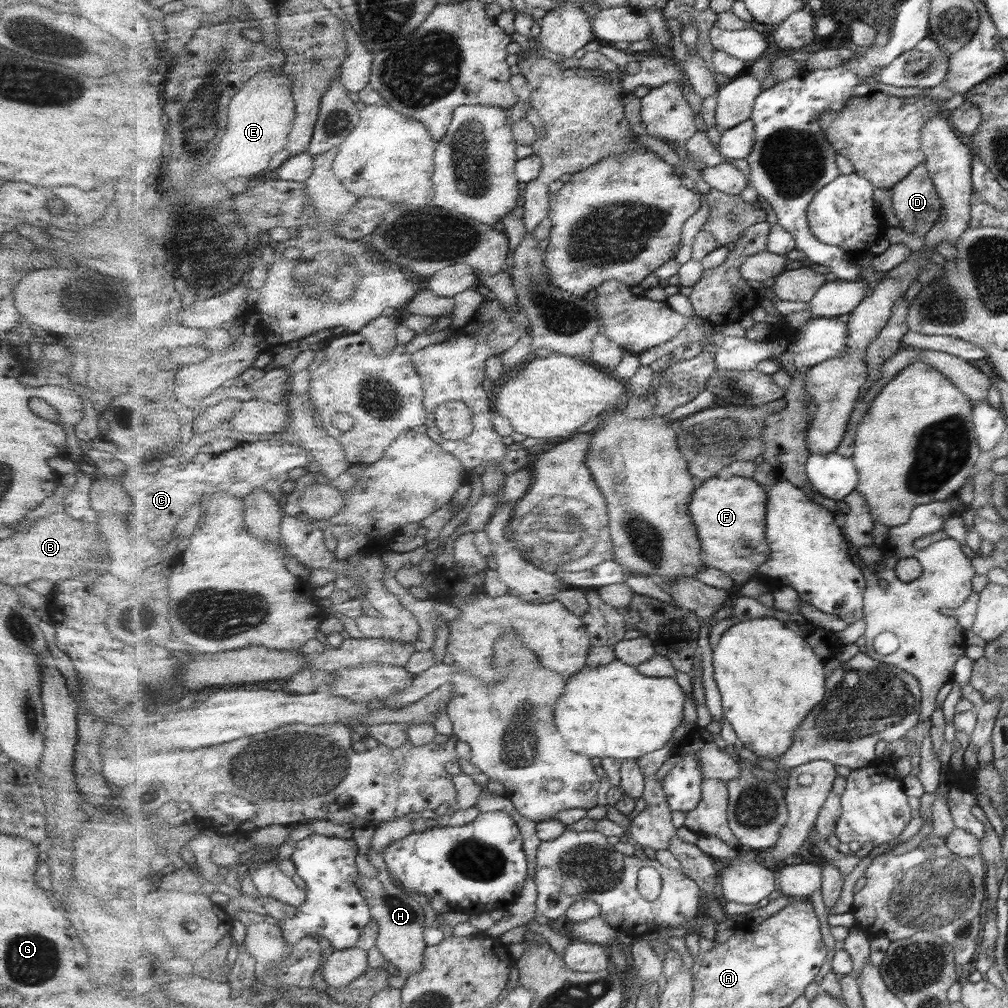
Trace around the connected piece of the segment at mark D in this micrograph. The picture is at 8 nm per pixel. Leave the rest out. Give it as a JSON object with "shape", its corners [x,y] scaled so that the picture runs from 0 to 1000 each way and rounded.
{"shape":[[[919,162],[906,168],[885,188],[885,192],[885,206],[898,231],[917,236],[932,221],[937,201]]]}

